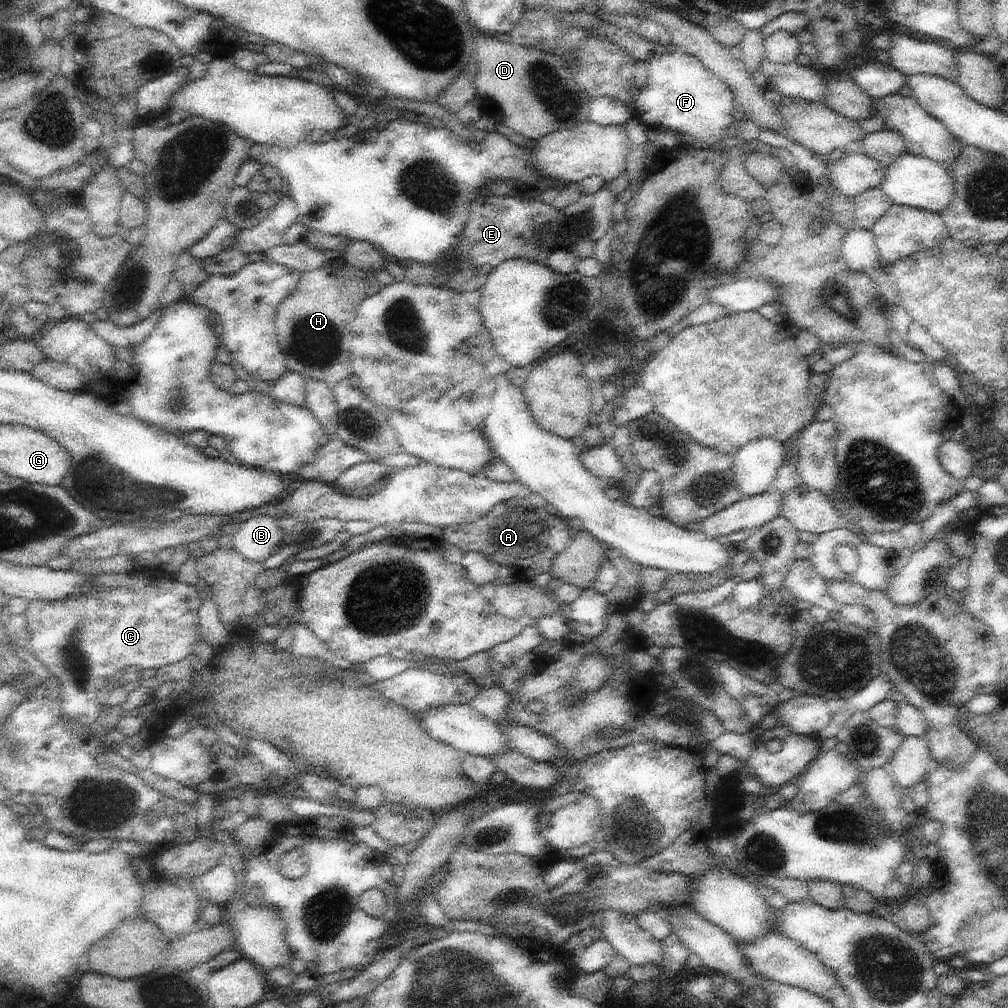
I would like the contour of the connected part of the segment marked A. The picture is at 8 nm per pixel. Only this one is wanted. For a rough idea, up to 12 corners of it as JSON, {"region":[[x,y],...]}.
{"region":[[528,498],[500,502],[442,543],[487,554],[518,582],[549,572],[575,532]]}

